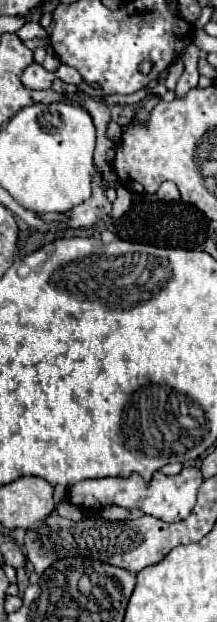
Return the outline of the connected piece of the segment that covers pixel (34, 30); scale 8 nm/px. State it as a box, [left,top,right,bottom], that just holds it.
[18,21,48,39]

